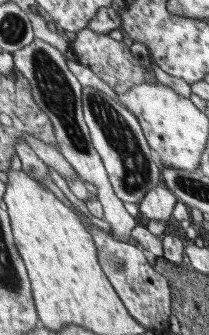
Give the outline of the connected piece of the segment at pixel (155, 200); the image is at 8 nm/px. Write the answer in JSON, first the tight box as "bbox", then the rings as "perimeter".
{"bbox":[138,186,179,222],"perimeter":[[[158,186],[150,190],[149,194],[138,205],[139,213],[147,219],[166,222],[173,216],[179,201],[175,193],[167,186]]]}

